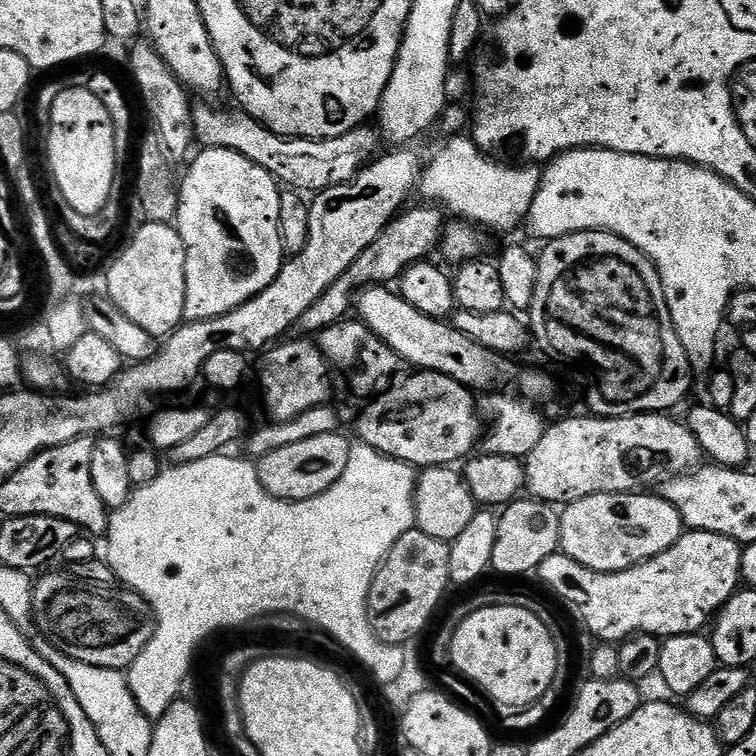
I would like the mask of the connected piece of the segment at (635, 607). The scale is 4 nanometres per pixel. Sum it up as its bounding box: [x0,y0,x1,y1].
[538,530,741,642]

